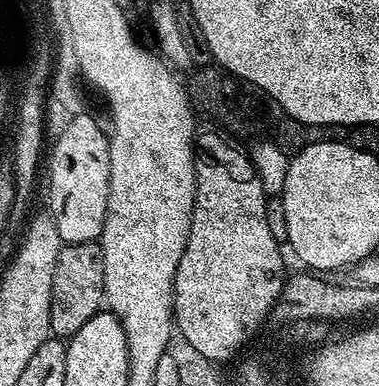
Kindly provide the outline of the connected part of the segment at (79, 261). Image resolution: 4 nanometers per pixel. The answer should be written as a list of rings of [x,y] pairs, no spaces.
[[[98,241],[63,244],[53,275],[51,334],[70,340],[94,314],[100,313],[104,302],[102,245]]]

